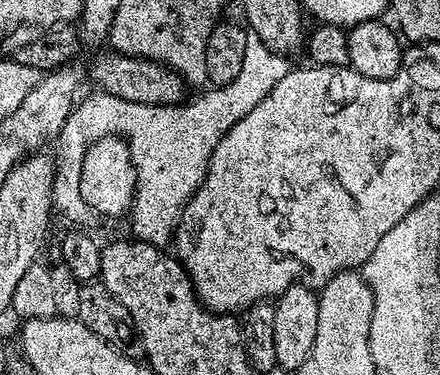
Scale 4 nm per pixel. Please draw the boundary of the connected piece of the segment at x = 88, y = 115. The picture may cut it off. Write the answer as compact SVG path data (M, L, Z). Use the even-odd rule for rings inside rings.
M249 33L246 37L246 54L242 56L242 70L238 77L234 77L232 83L221 87L212 87L212 95L200 95L197 99L189 98L183 103L135 103L126 101L122 97L114 97L110 93L99 89L93 90L93 95L88 95L84 100L77 102L72 112L66 117L58 136L60 143L60 155L55 156L56 176L54 177L54 189L52 190L52 202L55 210L60 211L68 219L84 219L90 215L90 209L86 201L80 195L80 174L82 173L82 161L90 149L100 139L119 137L128 144L128 152L132 158L132 167L136 171L136 195L132 198L130 216L132 215L131 234L143 243L153 243L155 247L167 248L173 242L176 224L180 221L180 212L188 204L188 199L200 187L204 175L208 171L208 161L218 141L233 127L237 119L243 117L244 112L254 109L282 77L290 69L289 60L272 51L257 35Z

